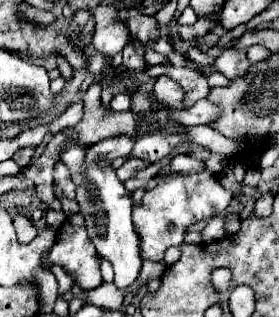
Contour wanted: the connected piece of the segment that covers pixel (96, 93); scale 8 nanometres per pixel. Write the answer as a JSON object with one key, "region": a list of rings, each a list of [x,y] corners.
{"region":[[[93,82],[89,86],[83,98],[85,114],[81,122],[75,128],[71,128],[71,134],[75,132],[75,136],[79,136],[79,140],[85,140],[85,144],[95,144],[109,136],[135,132],[135,114],[131,110],[115,112],[103,106],[101,88],[103,82]]]}

